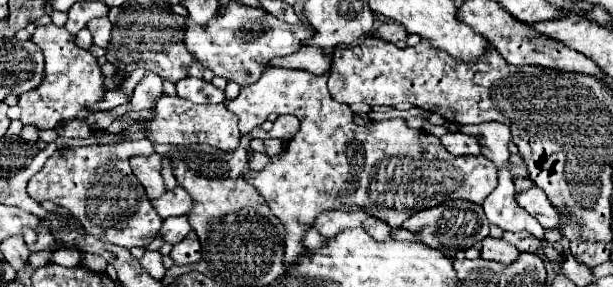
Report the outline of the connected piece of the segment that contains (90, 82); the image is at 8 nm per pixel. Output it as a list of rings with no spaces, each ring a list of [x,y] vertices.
[[[52,23],[36,27],[32,41],[44,53],[46,73],[40,87],[18,97],[18,107],[22,109],[22,125],[32,125],[36,129],[54,129],[58,123],[64,123],[68,119],[86,119],[90,115],[86,103],[100,101],[104,97],[104,77],[96,57],[90,51],[80,49],[74,43],[74,35],[70,35],[64,27],[56,27]]]

